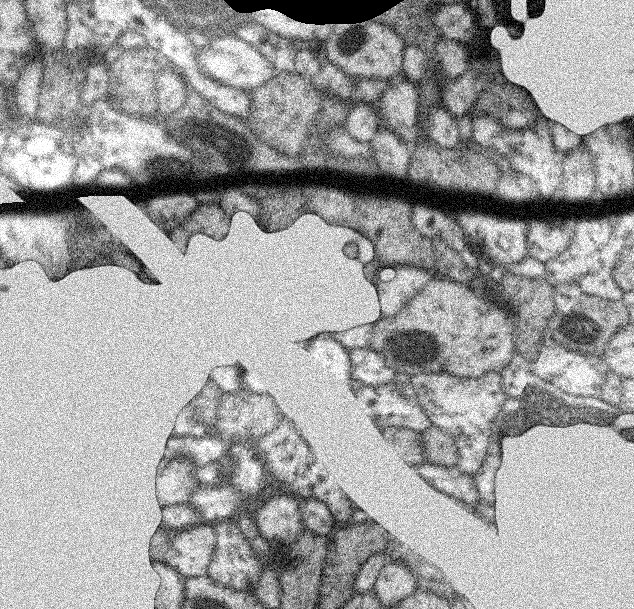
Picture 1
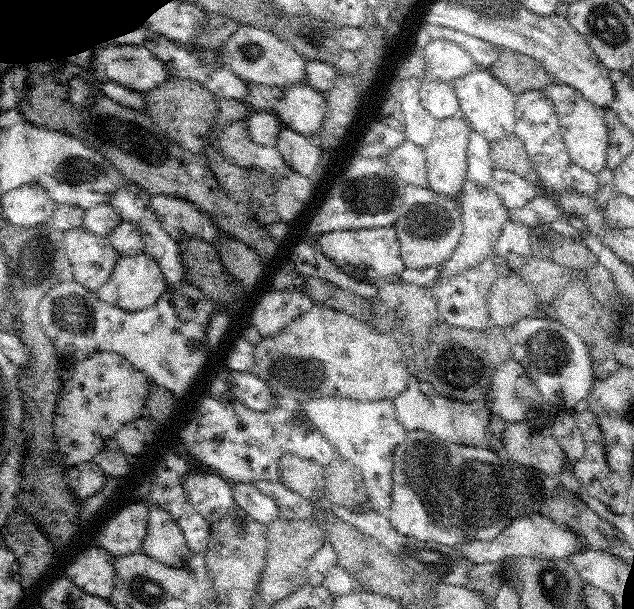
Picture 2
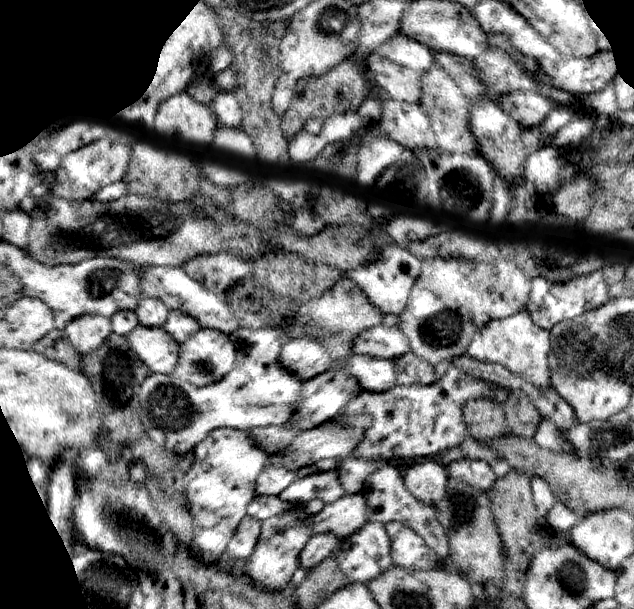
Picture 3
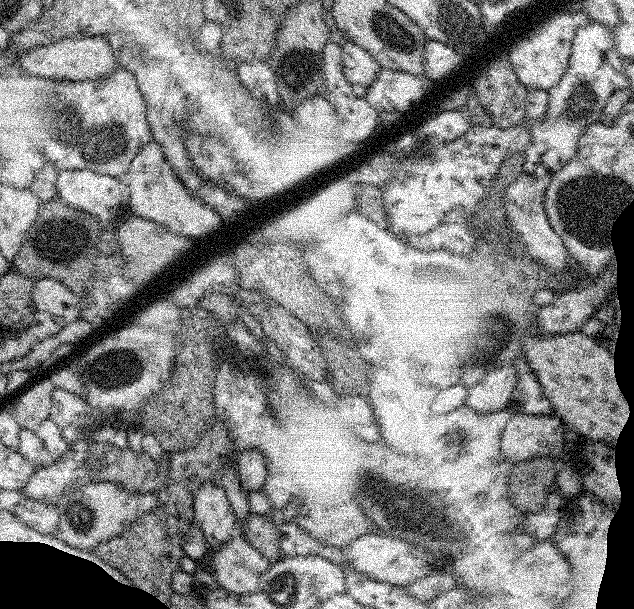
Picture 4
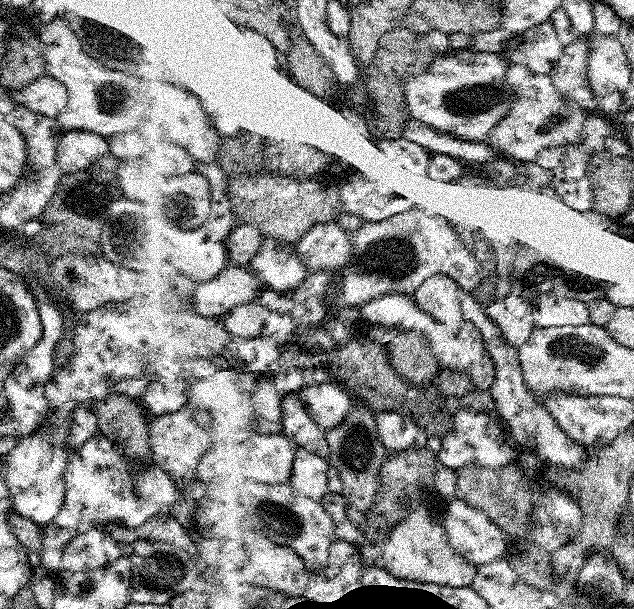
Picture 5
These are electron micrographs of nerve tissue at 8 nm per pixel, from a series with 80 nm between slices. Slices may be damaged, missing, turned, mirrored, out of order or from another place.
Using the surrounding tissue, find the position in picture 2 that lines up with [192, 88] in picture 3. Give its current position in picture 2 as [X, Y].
[296, 37]

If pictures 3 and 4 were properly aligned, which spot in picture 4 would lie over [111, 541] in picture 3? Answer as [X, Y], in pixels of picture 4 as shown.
[558, 239]

